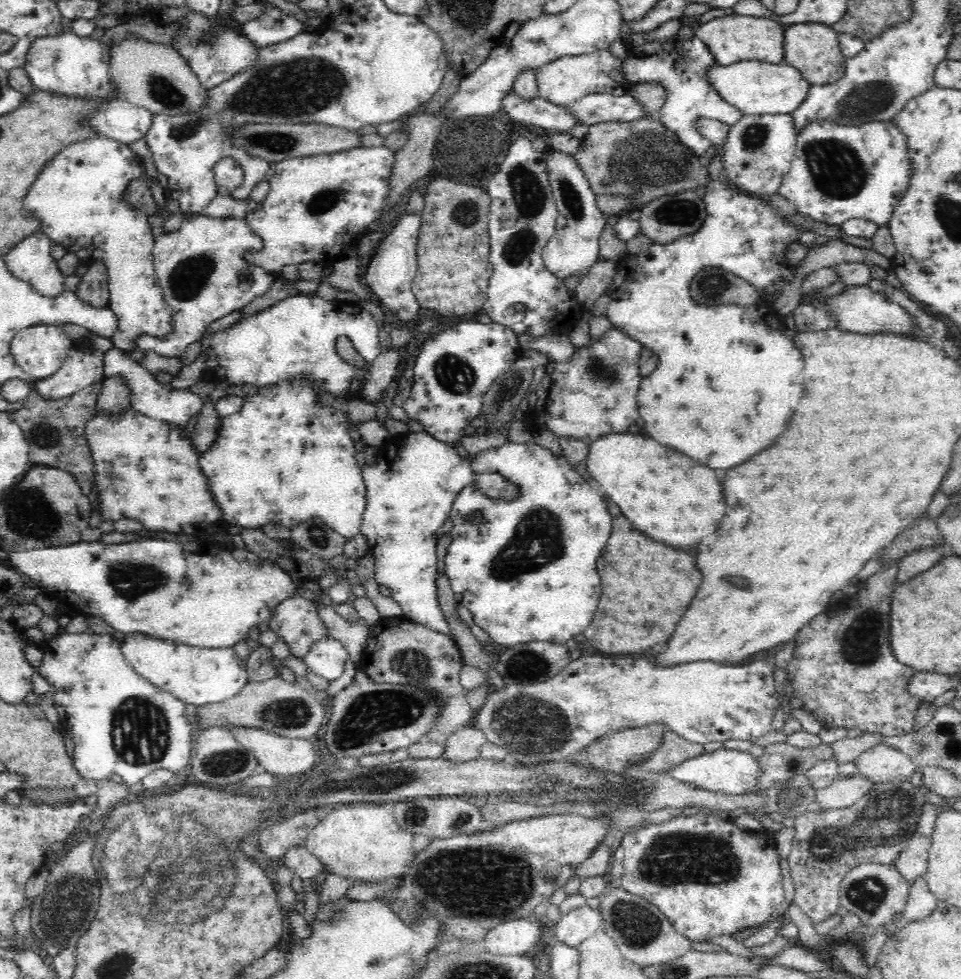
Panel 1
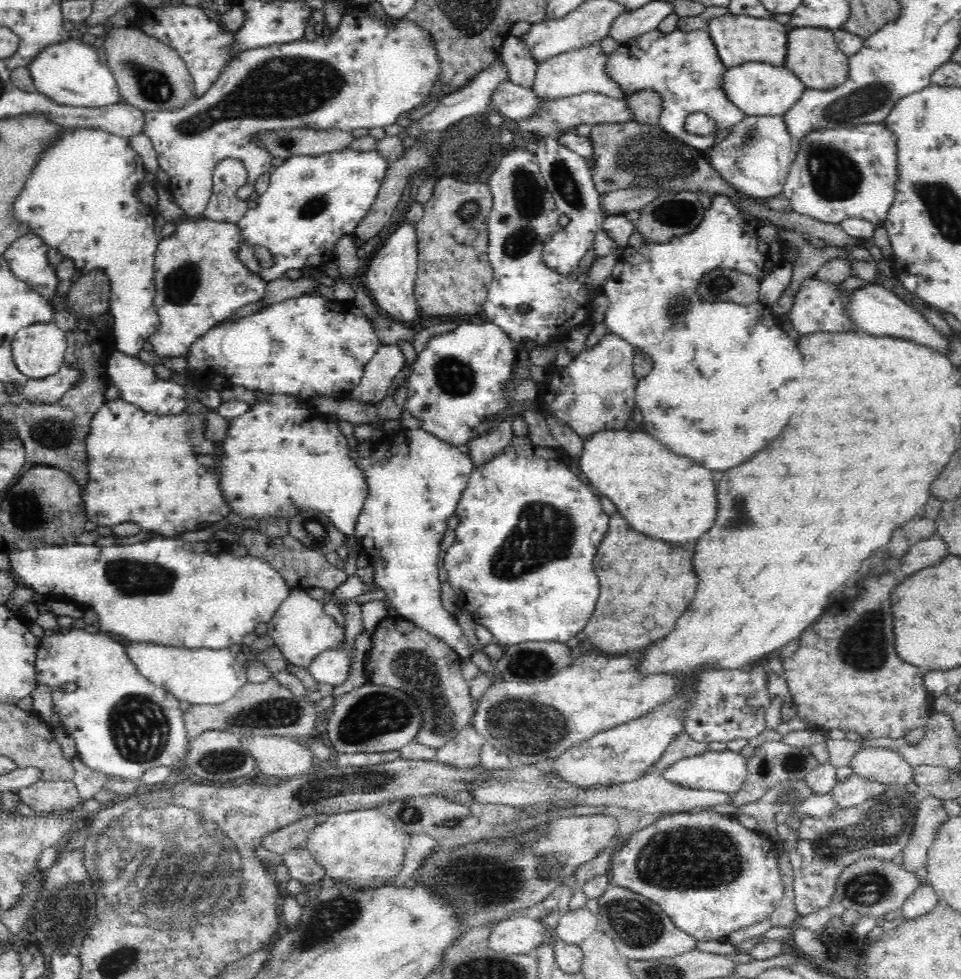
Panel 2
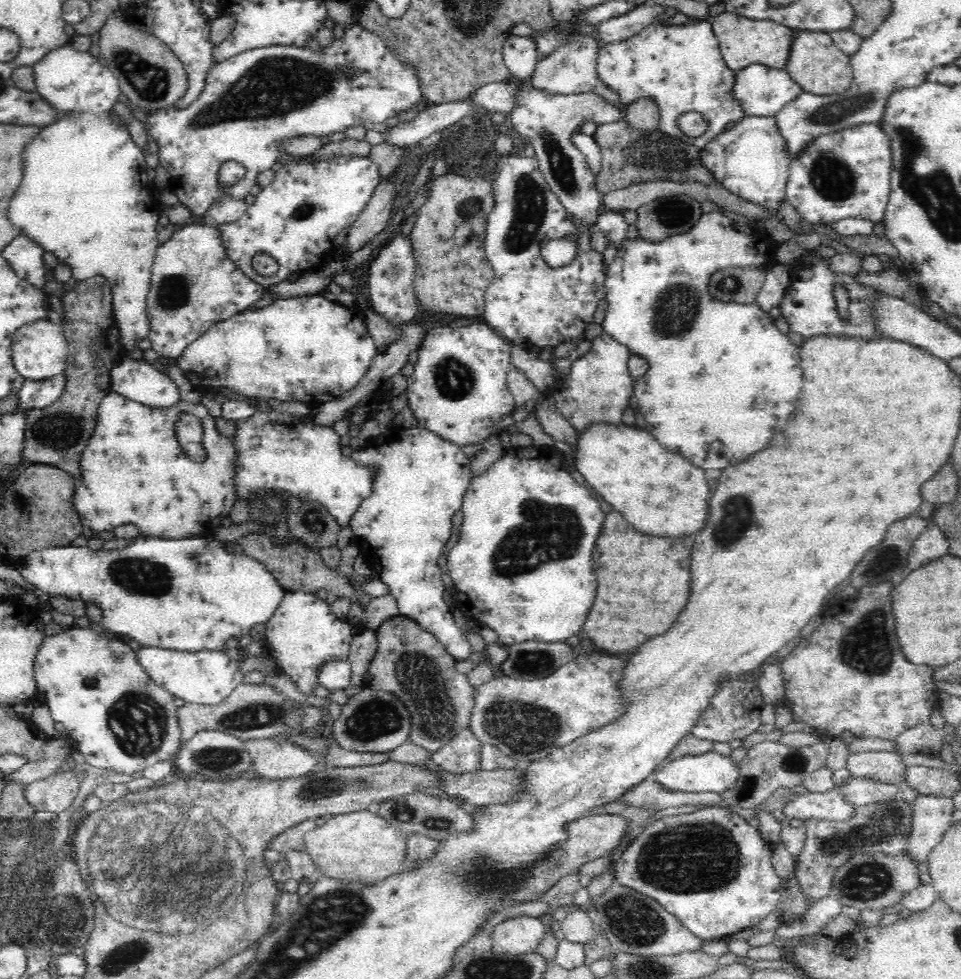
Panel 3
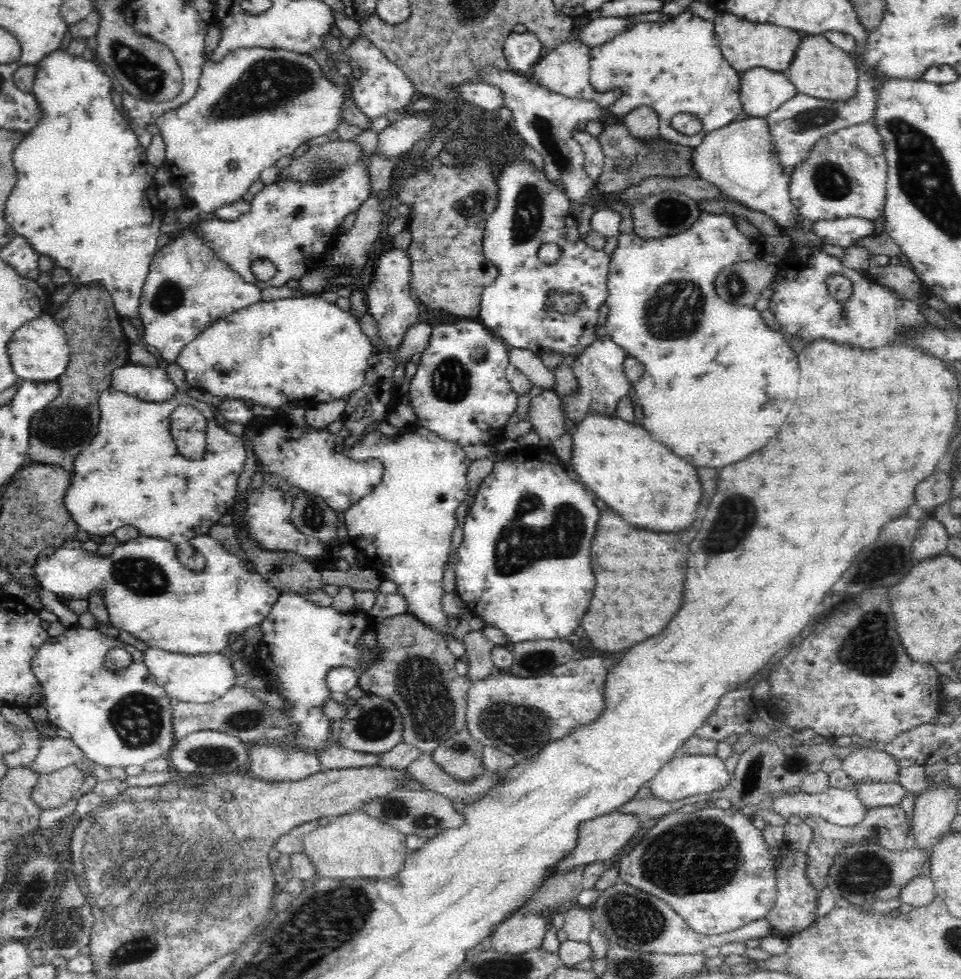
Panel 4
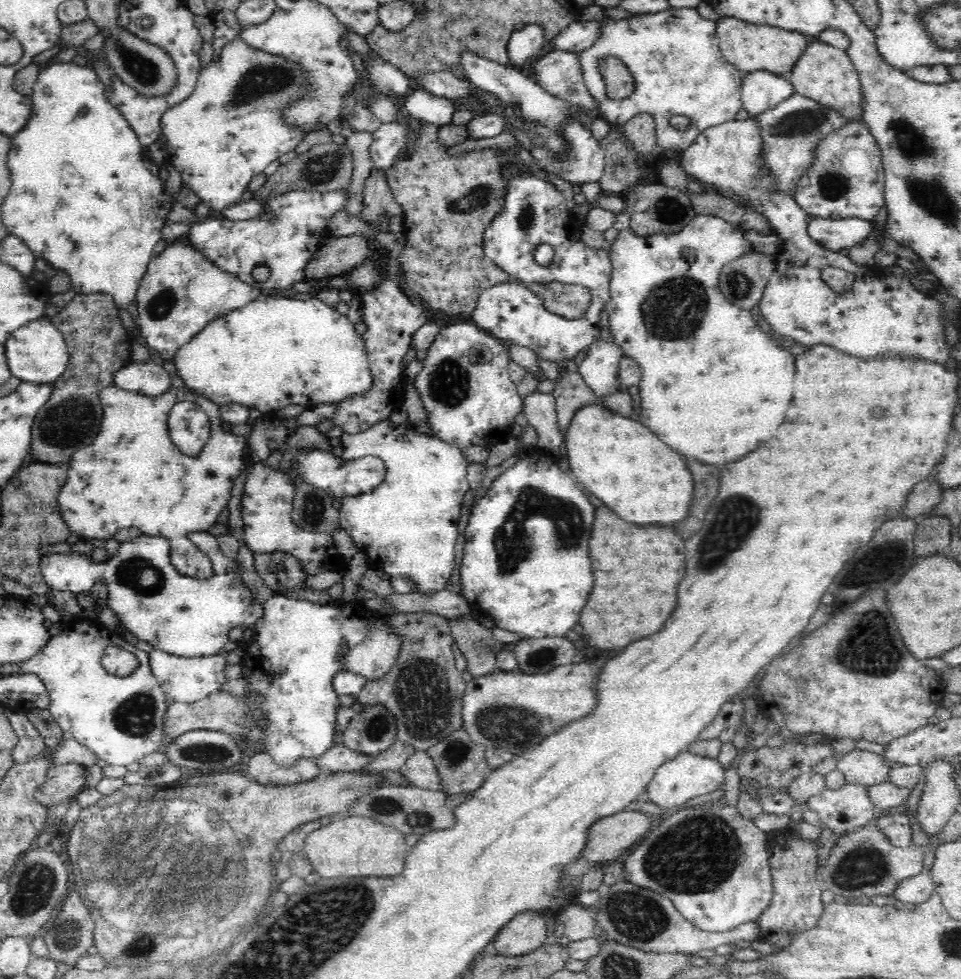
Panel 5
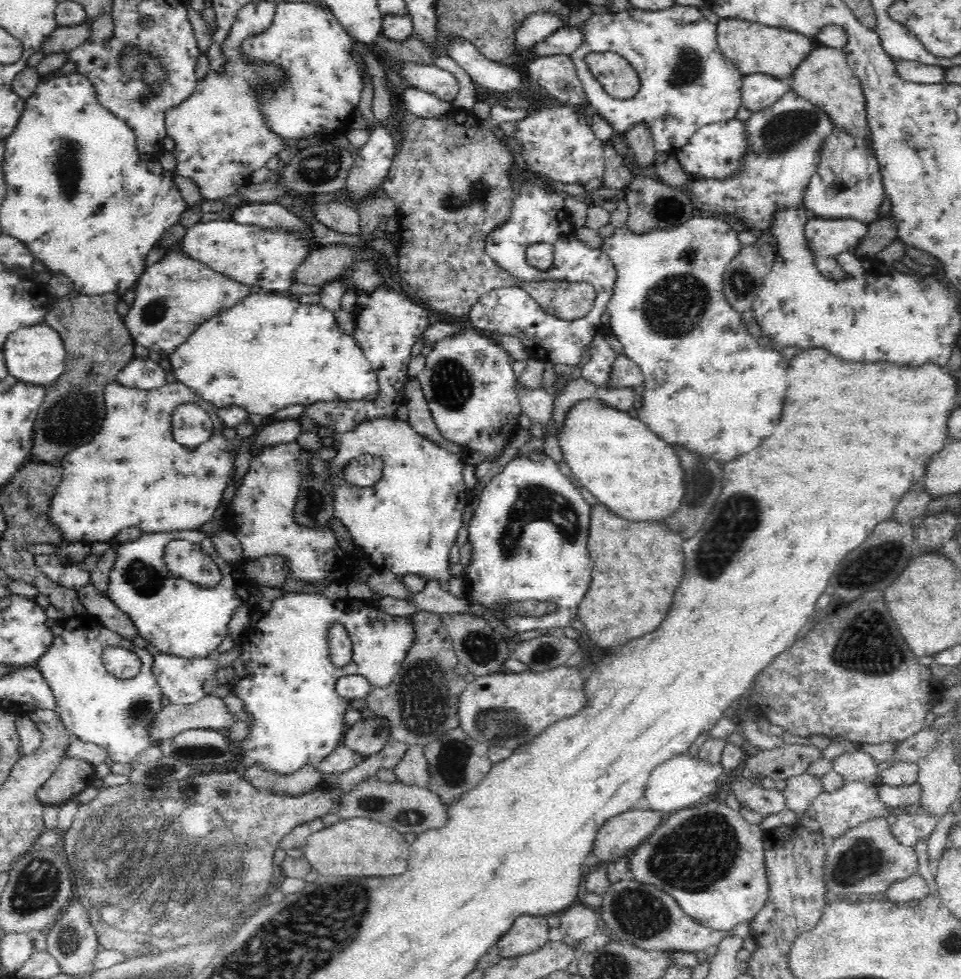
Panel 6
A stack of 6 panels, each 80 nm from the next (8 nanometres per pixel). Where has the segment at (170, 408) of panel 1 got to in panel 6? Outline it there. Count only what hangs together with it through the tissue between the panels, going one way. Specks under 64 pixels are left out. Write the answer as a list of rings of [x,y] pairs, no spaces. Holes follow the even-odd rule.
[[[134,357],[117,375],[116,383],[142,390],[154,390],[167,383],[168,372],[151,359]]]

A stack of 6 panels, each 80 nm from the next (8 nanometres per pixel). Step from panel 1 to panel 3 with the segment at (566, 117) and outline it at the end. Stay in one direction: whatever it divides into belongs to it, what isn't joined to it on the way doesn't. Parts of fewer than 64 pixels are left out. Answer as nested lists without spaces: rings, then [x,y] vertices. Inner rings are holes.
[[[512,81],[492,82],[476,88],[472,95],[475,104],[499,118],[500,115],[512,115],[514,112],[518,87]]]

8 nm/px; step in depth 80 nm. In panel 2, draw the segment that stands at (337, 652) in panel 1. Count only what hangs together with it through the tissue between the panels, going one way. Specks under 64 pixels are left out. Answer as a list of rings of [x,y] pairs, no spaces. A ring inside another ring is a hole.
[[[328,649],[317,654],[309,664],[309,672],[318,682],[331,684],[341,690],[343,682],[349,677],[351,660],[344,649]]]

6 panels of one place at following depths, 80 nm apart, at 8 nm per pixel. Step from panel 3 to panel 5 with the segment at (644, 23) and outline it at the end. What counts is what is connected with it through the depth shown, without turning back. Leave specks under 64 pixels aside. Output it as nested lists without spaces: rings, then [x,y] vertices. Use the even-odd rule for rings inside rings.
[[[600,20],[594,21],[574,21],[556,39],[550,42],[551,47],[560,50],[570,50],[581,53],[588,50],[594,40],[599,39],[603,34],[603,27]]]

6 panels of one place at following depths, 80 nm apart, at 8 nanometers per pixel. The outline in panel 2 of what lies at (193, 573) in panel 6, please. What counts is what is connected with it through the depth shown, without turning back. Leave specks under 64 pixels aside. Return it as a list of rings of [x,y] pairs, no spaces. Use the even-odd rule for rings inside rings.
[[[122,398],[105,401],[90,422],[90,434],[86,436],[88,450],[88,486],[81,488],[82,505],[88,522],[96,522],[99,526],[113,527],[121,522],[134,522],[141,530],[152,530],[165,537],[174,538],[184,532],[196,532],[210,528],[212,524],[228,517],[232,512],[230,505],[223,499],[219,489],[217,470],[206,468],[198,462],[198,454],[221,457],[219,442],[210,442],[205,437],[206,412],[190,415],[182,412],[180,416],[160,416],[144,412],[141,408],[126,402]],[[122,460],[120,466],[112,466]],[[124,460],[136,464],[134,468],[124,466]]]

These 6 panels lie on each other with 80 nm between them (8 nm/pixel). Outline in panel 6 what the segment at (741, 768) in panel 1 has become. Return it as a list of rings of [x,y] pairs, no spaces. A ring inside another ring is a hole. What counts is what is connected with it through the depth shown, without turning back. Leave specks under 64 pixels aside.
[[[683,753],[653,770],[646,786],[646,800],[651,810],[660,811],[662,814],[680,810],[680,808],[692,807],[704,798],[710,799],[717,795],[719,782],[724,774],[721,764],[711,764],[702,760],[697,753]]]

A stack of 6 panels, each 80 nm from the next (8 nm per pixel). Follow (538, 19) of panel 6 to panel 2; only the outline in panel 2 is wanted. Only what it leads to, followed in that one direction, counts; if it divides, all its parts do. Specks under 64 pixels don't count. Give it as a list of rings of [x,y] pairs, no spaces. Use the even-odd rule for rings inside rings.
[[[509,35],[503,42],[501,57],[508,65],[508,76],[512,84],[532,88],[537,72],[537,62],[523,45],[522,38]]]

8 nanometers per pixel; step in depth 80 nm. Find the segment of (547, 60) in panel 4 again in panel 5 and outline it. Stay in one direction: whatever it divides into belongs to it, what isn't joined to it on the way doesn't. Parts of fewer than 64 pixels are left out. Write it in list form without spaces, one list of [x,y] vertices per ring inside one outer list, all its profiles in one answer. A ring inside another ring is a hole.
[[[554,49],[532,67],[533,78],[547,93],[553,94],[582,111],[597,109],[596,100],[584,83],[577,52]],[[606,56],[600,60],[598,71],[602,71],[607,95],[612,99],[623,99],[634,92],[634,77],[617,56]]]

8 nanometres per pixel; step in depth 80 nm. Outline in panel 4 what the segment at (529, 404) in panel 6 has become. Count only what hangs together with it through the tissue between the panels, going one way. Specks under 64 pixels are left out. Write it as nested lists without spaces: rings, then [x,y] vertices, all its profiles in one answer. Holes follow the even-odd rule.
[[[544,389],[531,399],[528,420],[540,435],[540,447],[550,447],[552,442],[566,434],[561,400],[553,389]]]

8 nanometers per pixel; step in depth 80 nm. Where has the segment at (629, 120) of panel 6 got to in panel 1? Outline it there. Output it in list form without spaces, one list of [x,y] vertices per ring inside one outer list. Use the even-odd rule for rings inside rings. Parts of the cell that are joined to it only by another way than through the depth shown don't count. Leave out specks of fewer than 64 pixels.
[[[678,34],[672,39],[666,39],[664,42],[646,42],[642,46],[632,46],[627,48],[631,55],[626,60],[622,59],[622,76],[626,77],[628,86],[632,86],[635,82],[658,82],[666,87],[666,100],[664,106],[658,112],[658,120],[670,131],[676,133],[676,136],[685,144],[686,147],[692,149],[694,154],[702,156],[710,150],[711,141],[706,138],[696,127],[698,118],[711,118],[732,126],[742,118],[742,111],[726,102],[716,92],[707,79],[707,70],[712,65],[718,65],[713,54],[708,50],[702,39],[694,36],[689,40],[681,39]]]

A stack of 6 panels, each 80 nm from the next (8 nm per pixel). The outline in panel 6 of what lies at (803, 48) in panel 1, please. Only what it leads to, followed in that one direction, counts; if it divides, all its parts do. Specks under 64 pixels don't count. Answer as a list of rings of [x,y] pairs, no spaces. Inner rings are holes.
[[[824,45],[812,49],[794,70],[789,83],[791,90],[794,90],[798,96],[808,99],[812,104],[826,111],[834,123],[834,128],[844,129],[850,135],[858,135],[858,137],[862,135],[872,146],[867,121],[866,97],[859,78],[854,76],[854,71],[848,64],[843,49]]]

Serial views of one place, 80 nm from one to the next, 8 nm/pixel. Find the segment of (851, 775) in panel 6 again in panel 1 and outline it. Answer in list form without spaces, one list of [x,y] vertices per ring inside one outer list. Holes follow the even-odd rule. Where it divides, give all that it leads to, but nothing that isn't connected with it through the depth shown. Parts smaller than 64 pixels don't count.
[[[885,744],[874,746],[860,754],[855,764],[858,773],[876,785],[894,783],[897,780],[910,781],[911,774],[918,770],[906,754]]]

